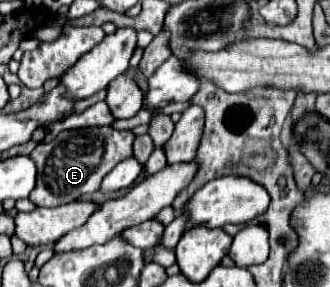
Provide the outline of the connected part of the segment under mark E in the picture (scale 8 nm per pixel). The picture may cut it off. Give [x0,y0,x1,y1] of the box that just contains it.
[30,126,134,208]

